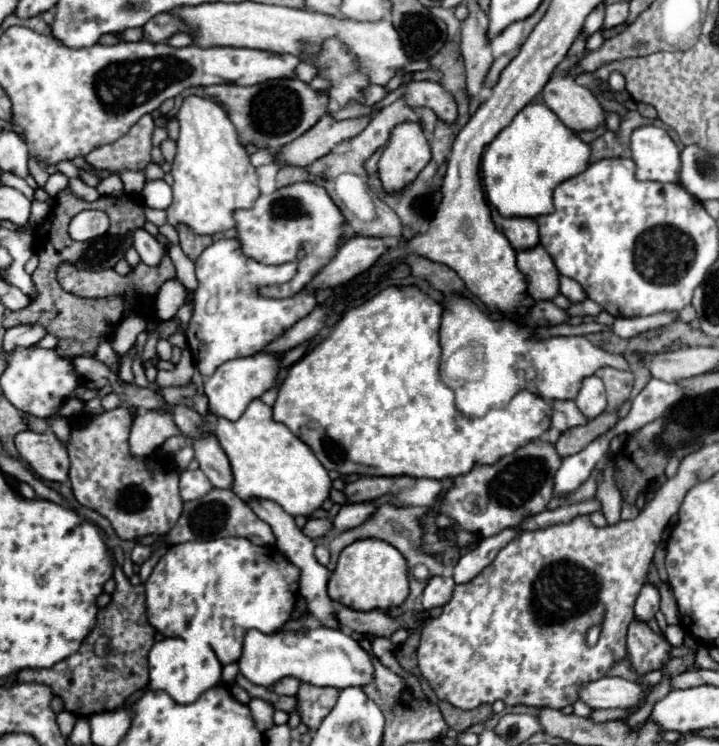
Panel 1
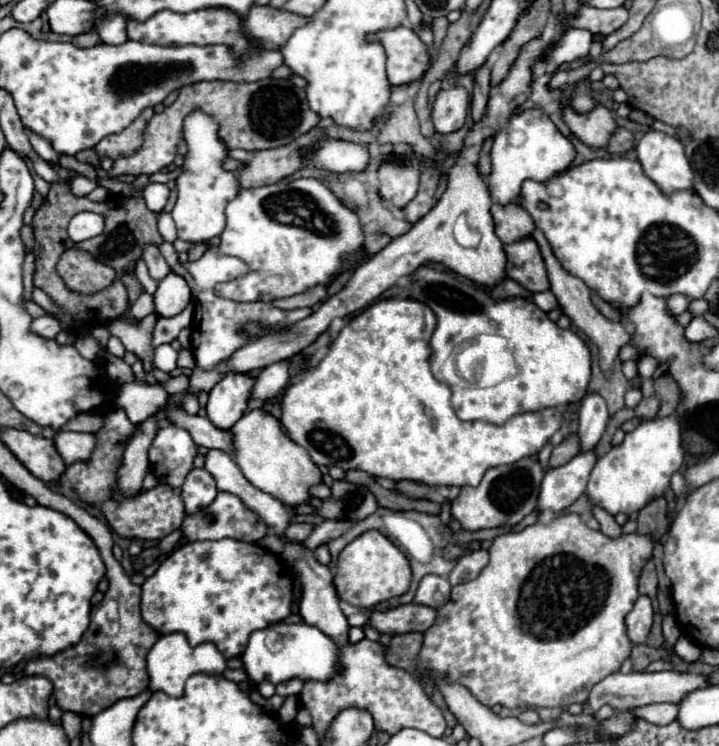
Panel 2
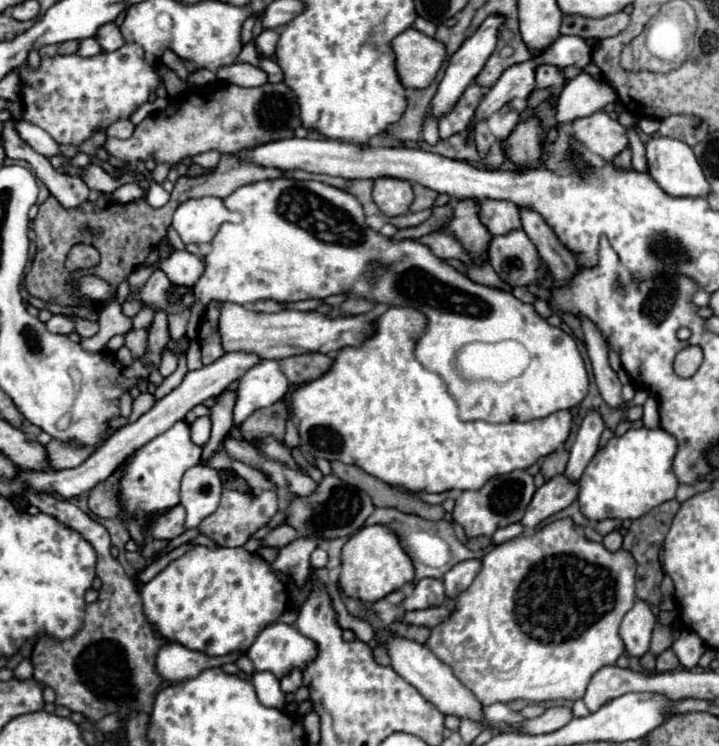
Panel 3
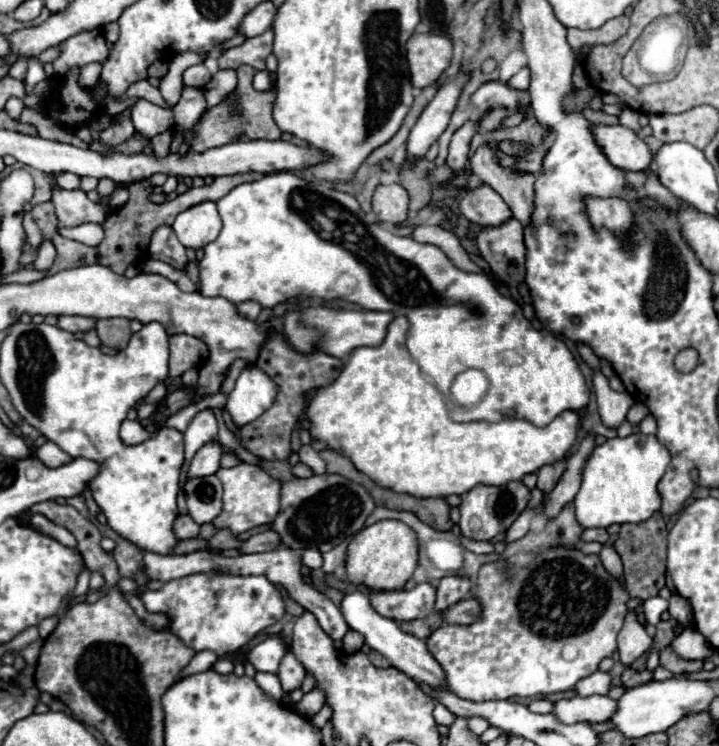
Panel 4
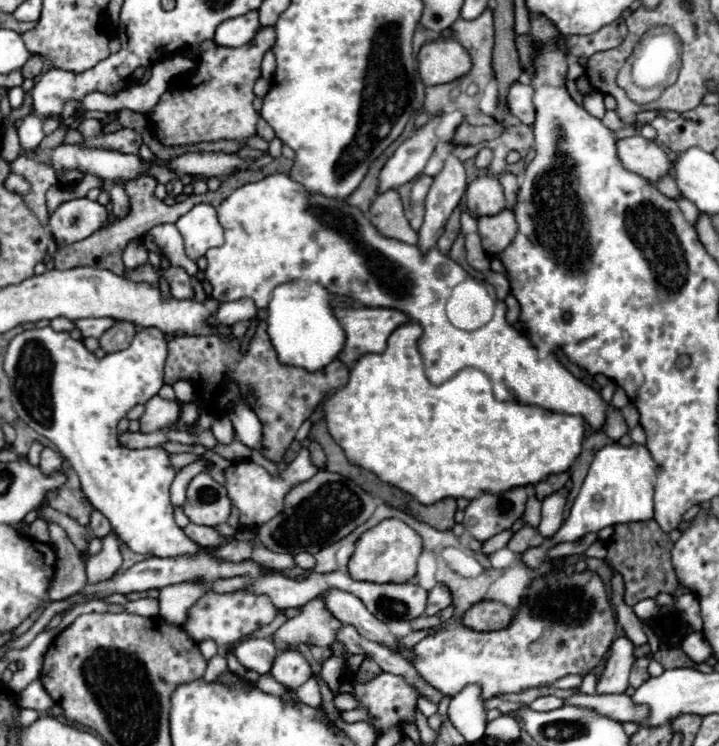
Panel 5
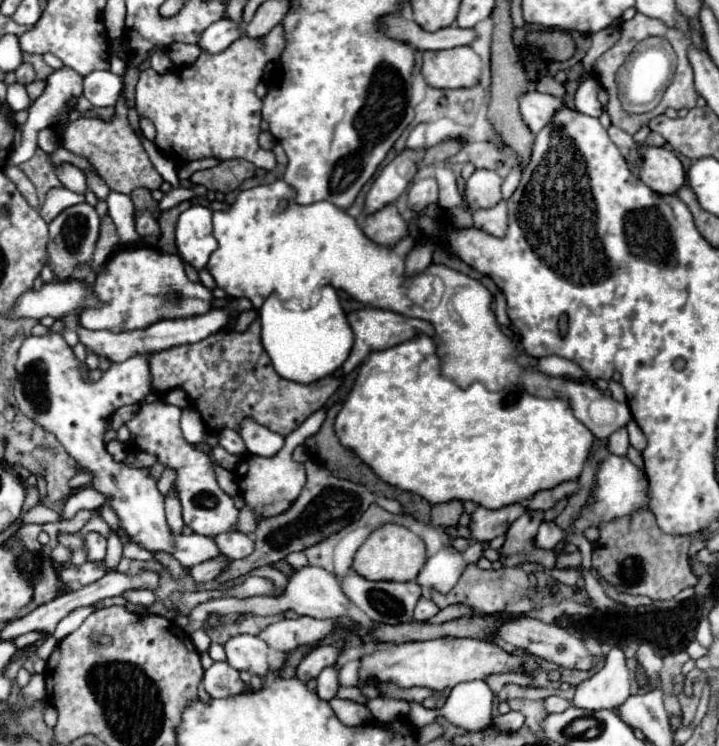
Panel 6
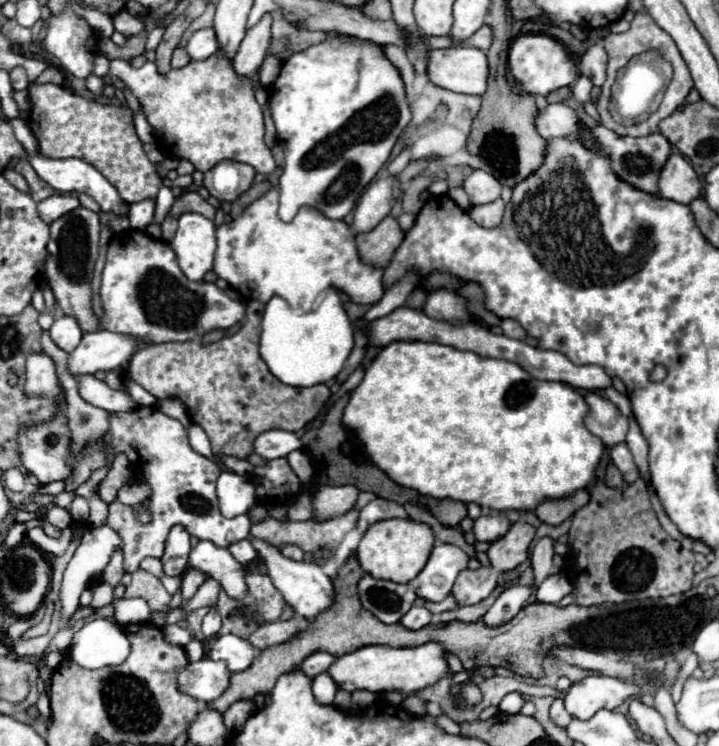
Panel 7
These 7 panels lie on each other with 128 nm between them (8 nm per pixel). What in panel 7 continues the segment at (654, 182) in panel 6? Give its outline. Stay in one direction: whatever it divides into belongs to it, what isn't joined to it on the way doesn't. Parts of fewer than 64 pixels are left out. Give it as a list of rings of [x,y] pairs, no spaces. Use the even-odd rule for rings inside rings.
[[[672,154],[668,158],[664,172],[660,172],[660,194],[680,204],[690,204],[702,194],[702,182],[684,156]]]

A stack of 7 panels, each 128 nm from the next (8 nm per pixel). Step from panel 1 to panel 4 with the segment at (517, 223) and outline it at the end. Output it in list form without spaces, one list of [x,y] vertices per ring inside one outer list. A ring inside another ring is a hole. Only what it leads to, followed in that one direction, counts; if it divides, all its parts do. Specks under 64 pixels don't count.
[[[488,184],[466,190],[460,202],[460,214],[472,224],[480,226],[502,224],[504,220],[508,220],[508,216],[512,216],[506,202]]]

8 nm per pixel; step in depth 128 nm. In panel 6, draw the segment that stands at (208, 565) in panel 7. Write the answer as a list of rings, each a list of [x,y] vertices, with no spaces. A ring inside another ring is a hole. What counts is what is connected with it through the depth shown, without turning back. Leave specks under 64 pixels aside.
[[[48,332],[46,336],[30,336],[22,342],[16,370],[18,380],[14,384],[14,396],[20,410],[36,420],[44,430],[52,432],[78,462],[78,468],[94,474],[92,486],[108,496],[108,504],[120,518],[130,540],[150,552],[170,552],[184,568],[192,568],[220,556],[216,542],[208,536],[172,536],[164,518],[164,496],[156,490],[156,480],[150,478],[144,468],[130,468],[114,462],[104,448],[102,438],[110,426],[108,418],[112,418],[120,406],[142,402],[146,394],[152,392],[146,354],[132,356],[132,360],[124,360],[120,364],[110,364],[110,370],[104,372],[98,382],[88,384],[80,378],[80,366],[72,348],[60,334]]]

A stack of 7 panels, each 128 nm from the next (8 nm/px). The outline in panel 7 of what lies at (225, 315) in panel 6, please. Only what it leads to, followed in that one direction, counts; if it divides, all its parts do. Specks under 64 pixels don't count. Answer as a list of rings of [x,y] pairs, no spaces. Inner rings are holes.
[[[108,330],[90,332],[84,334],[76,350],[70,352],[66,366],[72,376],[96,374],[98,370],[108,372],[126,364],[132,352],[136,352],[140,346],[146,346],[146,342],[128,340],[128,336],[120,336]]]

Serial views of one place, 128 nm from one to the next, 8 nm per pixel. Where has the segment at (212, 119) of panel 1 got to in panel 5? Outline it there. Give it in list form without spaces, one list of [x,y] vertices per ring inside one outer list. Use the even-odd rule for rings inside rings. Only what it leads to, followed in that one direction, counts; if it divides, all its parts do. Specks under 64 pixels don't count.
[[[196,204],[176,222],[176,228],[182,234],[184,250],[192,260],[198,260],[210,248],[216,248],[224,242],[216,210],[210,204]]]

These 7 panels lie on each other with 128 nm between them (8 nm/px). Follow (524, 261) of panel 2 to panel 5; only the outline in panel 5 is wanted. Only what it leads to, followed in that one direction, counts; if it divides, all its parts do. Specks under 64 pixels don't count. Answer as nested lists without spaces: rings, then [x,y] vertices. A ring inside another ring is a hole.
[[[506,208],[494,216],[478,216],[478,234],[488,254],[496,254],[506,248],[516,236],[516,220]]]

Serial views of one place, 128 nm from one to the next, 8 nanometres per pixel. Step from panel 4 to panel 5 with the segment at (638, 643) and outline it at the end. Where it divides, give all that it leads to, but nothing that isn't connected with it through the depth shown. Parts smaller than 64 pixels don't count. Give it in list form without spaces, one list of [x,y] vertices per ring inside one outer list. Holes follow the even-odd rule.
[[[616,638],[610,646],[604,672],[598,678],[596,694],[622,694],[626,692],[630,668],[634,662],[634,644],[628,638]]]

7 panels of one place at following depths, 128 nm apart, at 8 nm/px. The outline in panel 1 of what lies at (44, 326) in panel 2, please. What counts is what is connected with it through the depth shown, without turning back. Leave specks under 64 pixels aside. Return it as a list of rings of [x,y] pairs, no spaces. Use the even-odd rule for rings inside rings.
[[[18,324],[6,330],[4,336],[4,350],[10,352],[16,346],[32,346],[38,344],[46,336],[46,328],[42,324]]]

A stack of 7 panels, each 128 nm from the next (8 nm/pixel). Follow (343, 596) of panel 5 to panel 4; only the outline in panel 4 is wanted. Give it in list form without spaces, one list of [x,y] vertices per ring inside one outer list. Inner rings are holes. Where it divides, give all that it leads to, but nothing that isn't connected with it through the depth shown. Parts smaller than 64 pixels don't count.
[[[348,592],[340,604],[340,610],[342,610],[342,616],[346,620],[346,624],[360,632],[366,640],[366,644],[372,648],[372,650],[378,650],[384,658],[390,660],[390,664],[394,668],[398,668],[400,672],[404,672],[406,676],[410,676],[412,680],[416,682],[426,682],[426,684],[432,684],[436,688],[444,688],[444,672],[442,668],[436,664],[436,660],[432,658],[432,654],[428,652],[426,644],[412,636],[412,634],[406,634],[400,630],[400,626],[394,622],[394,620],[388,620],[384,616],[380,616],[370,604],[368,604],[368,596],[364,596],[362,592]]]

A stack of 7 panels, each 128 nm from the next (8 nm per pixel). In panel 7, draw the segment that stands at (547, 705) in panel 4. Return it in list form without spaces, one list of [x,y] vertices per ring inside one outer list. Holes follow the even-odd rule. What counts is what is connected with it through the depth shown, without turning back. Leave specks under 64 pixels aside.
[[[556,698],[554,704],[550,706],[550,720],[556,726],[560,726],[560,728],[566,728],[570,724],[570,720],[572,720],[572,716],[568,716],[568,712],[564,710],[564,706],[560,704],[560,698]]]

